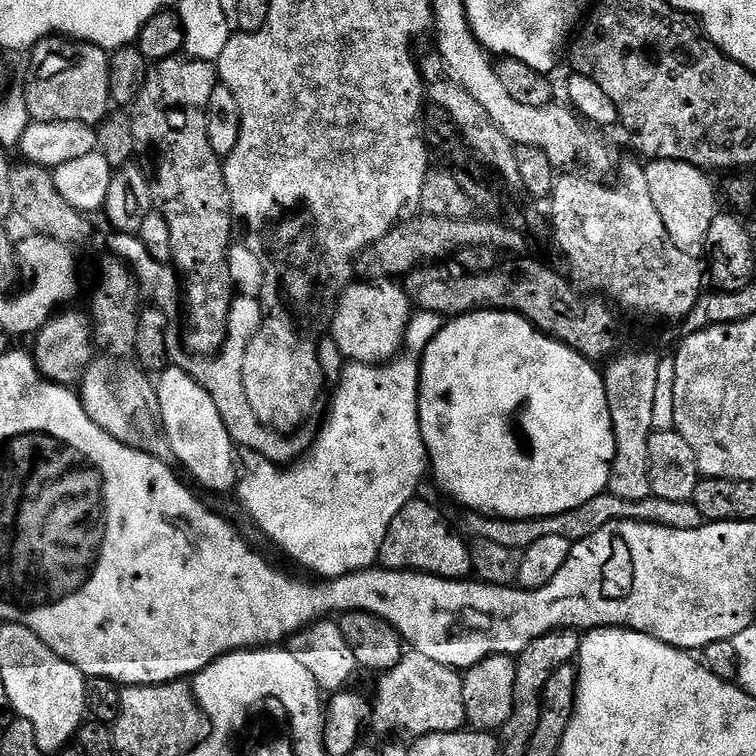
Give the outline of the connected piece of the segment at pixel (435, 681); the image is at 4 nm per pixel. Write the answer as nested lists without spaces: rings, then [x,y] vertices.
[[[409,651],[390,672],[379,677],[376,701],[370,704],[370,720],[380,732],[405,732],[411,738],[439,732],[458,732],[466,724],[466,706],[462,698],[464,677],[455,668],[447,668],[426,654]]]

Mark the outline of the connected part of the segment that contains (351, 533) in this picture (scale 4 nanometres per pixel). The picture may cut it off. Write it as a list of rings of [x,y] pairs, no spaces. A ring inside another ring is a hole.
[[[417,311],[412,319],[408,321],[404,347],[395,360],[386,364],[357,364],[355,362],[347,365],[344,377],[332,396],[332,409],[328,412],[328,421],[312,448],[308,457],[301,457],[291,465],[279,466],[270,463],[268,459],[262,458],[256,452],[247,452],[242,458],[242,471],[237,481],[236,495],[238,494],[245,510],[250,514],[255,524],[272,540],[277,546],[296,563],[316,573],[320,578],[331,578],[334,576],[345,576],[351,572],[360,572],[363,568],[371,568],[380,559],[382,542],[386,538],[386,530],[390,530],[390,522],[398,518],[398,514],[412,500],[417,499],[420,483],[424,480],[424,472],[429,471],[430,461],[428,459],[428,448],[424,445],[424,435],[420,429],[420,357],[423,356],[426,346],[440,333],[442,317],[437,312]]]

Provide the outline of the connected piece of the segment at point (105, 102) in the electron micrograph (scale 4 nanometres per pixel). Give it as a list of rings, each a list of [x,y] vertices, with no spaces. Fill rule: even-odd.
[[[59,34],[48,36],[31,49],[32,65],[28,68],[28,85],[22,88],[28,107],[28,115],[35,123],[42,122],[82,122],[99,125],[110,112],[112,95],[110,94],[109,53],[96,44],[87,44],[85,40],[65,38]]]

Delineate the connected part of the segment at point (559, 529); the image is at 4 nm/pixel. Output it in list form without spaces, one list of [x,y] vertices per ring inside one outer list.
[[[611,494],[595,496],[590,498],[582,506],[578,506],[569,512],[563,512],[557,516],[539,516],[537,520],[502,520],[494,516],[481,516],[479,514],[469,515],[468,528],[473,537],[498,542],[498,546],[510,546],[511,548],[529,548],[538,538],[550,538],[550,534],[558,534],[570,541],[585,540],[590,538],[602,526],[606,526],[615,520],[637,520],[643,524],[661,524],[674,530],[694,530],[701,528],[706,522],[698,506],[687,500],[682,502],[670,502],[669,500],[657,500],[649,498],[630,502]]]

